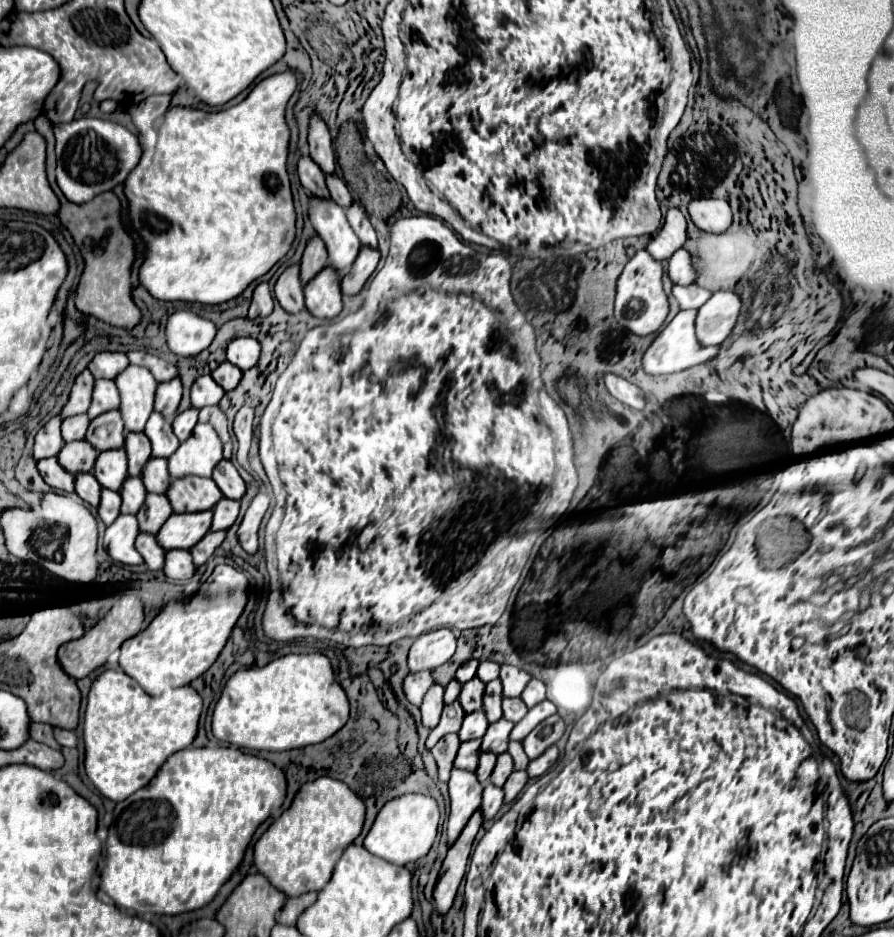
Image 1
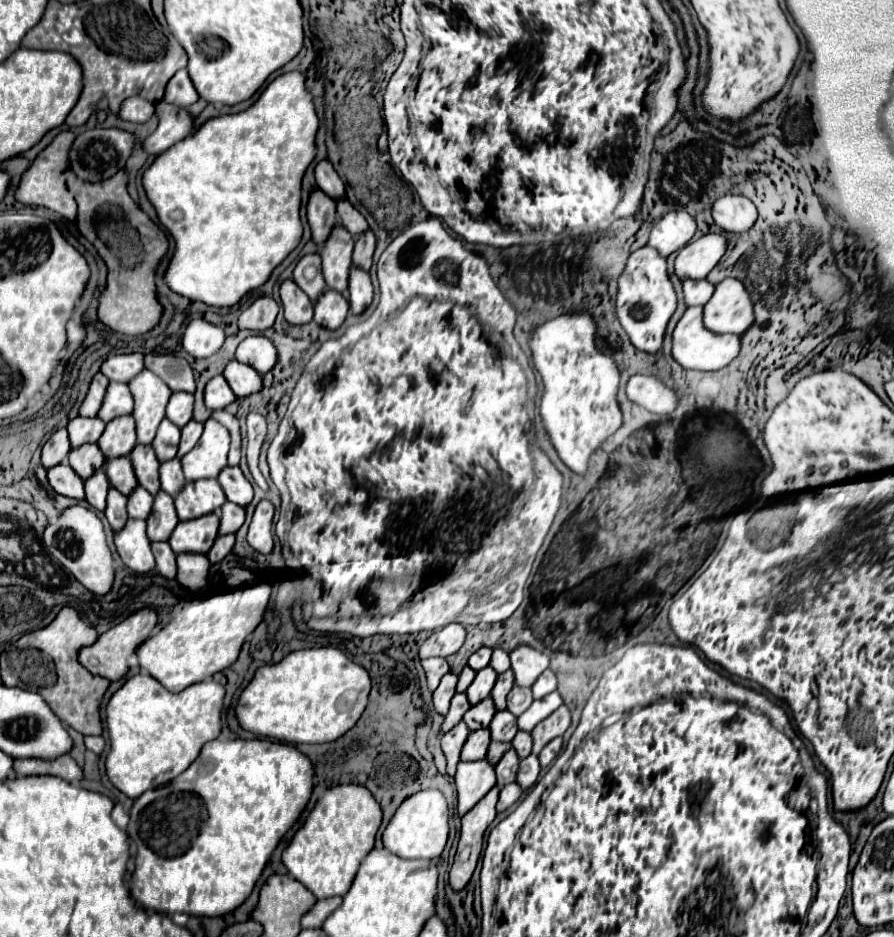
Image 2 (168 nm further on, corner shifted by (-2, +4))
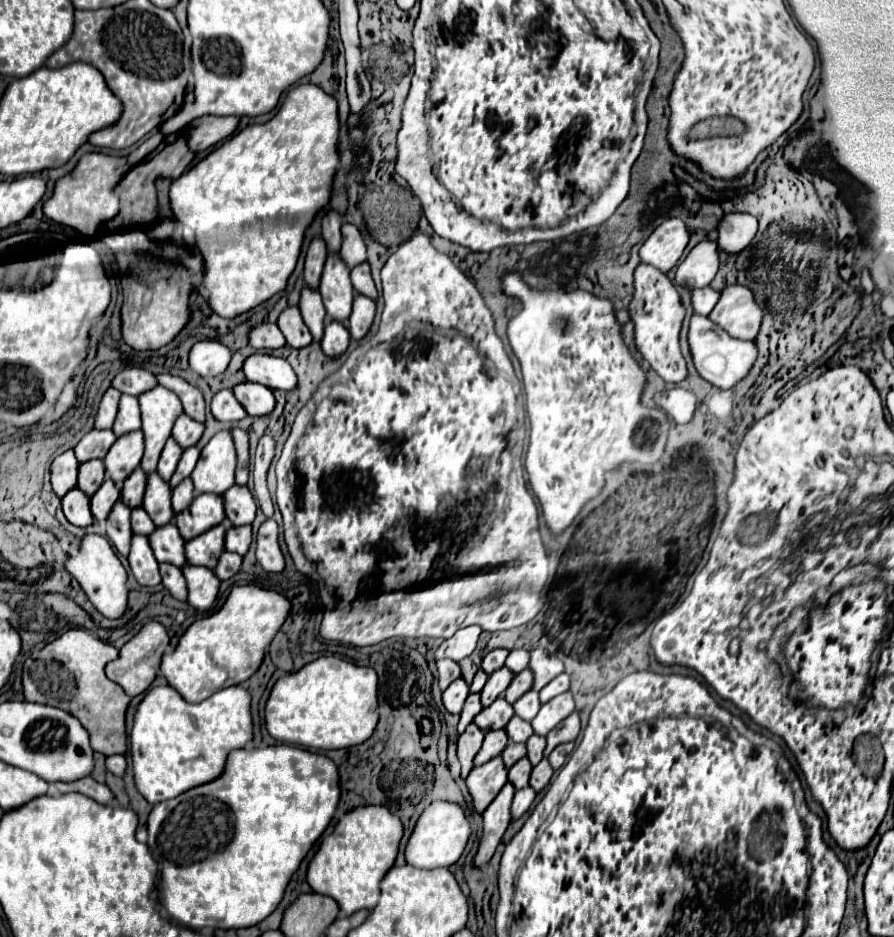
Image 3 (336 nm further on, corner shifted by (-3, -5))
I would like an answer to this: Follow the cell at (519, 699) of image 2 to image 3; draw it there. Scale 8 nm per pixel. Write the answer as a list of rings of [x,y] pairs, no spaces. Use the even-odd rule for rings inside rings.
[[[537,691],[525,693],[519,701],[513,703],[513,709],[515,709],[515,715],[519,715],[519,717],[525,719],[525,721],[531,721],[531,719],[539,713],[539,709],[541,709],[539,693],[537,693]]]

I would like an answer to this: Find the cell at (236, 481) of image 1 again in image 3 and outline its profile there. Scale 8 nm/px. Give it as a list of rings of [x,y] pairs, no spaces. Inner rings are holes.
[[[233,485],[229,491],[225,491],[223,503],[225,503],[225,515],[227,515],[227,519],[231,521],[233,527],[253,523],[257,505],[255,505],[253,495],[249,493],[247,487]]]

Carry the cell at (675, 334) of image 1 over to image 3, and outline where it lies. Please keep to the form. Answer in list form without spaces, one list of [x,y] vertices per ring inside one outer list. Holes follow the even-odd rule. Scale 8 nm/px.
[[[693,315],[691,317],[691,327],[689,327],[689,345],[691,345],[691,355],[693,363],[699,371],[699,375],[709,381],[711,385],[719,389],[731,389],[737,385],[743,377],[749,375],[755,359],[757,359],[757,345],[755,341],[743,341],[735,339],[729,333],[725,333],[721,327],[713,325],[709,317]]]

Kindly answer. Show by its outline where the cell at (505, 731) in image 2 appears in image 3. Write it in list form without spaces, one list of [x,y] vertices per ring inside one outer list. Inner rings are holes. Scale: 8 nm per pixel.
[[[513,717],[507,727],[505,727],[507,735],[509,735],[509,741],[515,741],[515,743],[525,743],[531,735],[533,735],[533,727],[529,721],[523,721],[521,717]]]

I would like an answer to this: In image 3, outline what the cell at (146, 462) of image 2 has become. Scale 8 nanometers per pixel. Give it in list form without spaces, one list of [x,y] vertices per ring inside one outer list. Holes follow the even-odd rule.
[[[151,473],[147,479],[147,491],[143,497],[143,509],[155,523],[155,527],[161,527],[163,523],[173,523],[175,513],[171,509],[171,489],[169,483],[159,479],[157,473]]]

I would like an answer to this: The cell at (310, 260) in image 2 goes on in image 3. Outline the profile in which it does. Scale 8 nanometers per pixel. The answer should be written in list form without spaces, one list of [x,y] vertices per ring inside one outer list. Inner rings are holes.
[[[305,287],[303,293],[301,293],[299,309],[301,309],[301,315],[303,315],[307,329],[311,331],[313,341],[321,341],[321,335],[323,335],[323,329],[325,329],[325,323],[327,323],[321,295],[317,291],[311,291],[311,289]]]

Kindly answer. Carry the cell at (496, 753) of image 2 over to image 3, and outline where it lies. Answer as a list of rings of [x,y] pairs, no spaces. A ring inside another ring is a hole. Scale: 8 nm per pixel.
[[[509,743],[501,755],[503,755],[505,767],[509,769],[513,763],[517,763],[519,759],[523,759],[527,755],[527,747],[525,747],[525,743]]]

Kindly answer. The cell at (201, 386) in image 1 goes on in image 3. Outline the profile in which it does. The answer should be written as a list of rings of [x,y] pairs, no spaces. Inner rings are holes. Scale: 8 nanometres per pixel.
[[[231,389],[219,391],[211,401],[211,411],[217,421],[239,421],[247,415],[243,405],[235,399]]]

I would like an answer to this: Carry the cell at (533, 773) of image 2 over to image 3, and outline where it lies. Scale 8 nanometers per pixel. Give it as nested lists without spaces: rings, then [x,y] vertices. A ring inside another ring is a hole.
[[[547,757],[533,769],[533,773],[531,773],[531,785],[537,789],[537,791],[541,791],[543,787],[541,785],[547,785],[549,783],[549,775],[551,775],[551,767],[549,767],[549,763],[547,763]]]

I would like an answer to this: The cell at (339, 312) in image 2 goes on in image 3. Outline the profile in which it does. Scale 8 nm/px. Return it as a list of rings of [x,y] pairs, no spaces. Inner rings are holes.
[[[331,321],[325,325],[325,335],[321,341],[321,349],[327,357],[341,357],[349,347],[349,331],[345,329],[345,325]]]

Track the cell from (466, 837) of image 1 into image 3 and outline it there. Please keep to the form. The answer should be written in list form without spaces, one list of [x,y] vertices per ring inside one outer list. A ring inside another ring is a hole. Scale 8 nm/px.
[[[505,783],[503,791],[495,797],[495,801],[485,809],[483,813],[483,837],[479,843],[479,851],[475,855],[475,867],[485,865],[493,853],[495,847],[499,845],[503,833],[507,831],[509,823],[511,823],[511,801],[513,801],[513,791],[515,787],[511,783]]]

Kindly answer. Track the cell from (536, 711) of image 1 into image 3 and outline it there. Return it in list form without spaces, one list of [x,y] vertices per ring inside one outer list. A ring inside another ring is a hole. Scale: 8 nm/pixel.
[[[565,691],[565,693],[557,695],[557,697],[553,697],[551,701],[543,703],[541,711],[531,721],[531,725],[533,725],[537,735],[547,735],[551,729],[555,729],[573,711],[575,711],[573,695],[571,695],[571,691]]]

